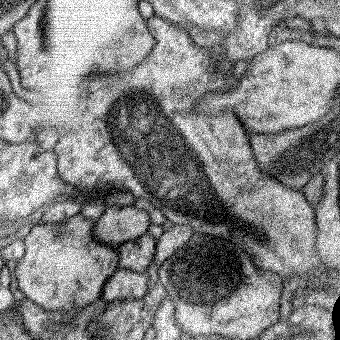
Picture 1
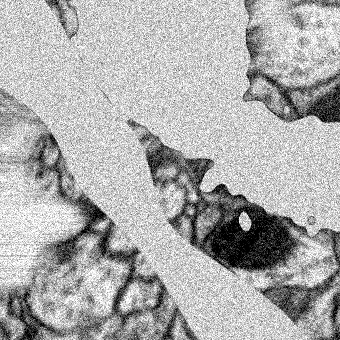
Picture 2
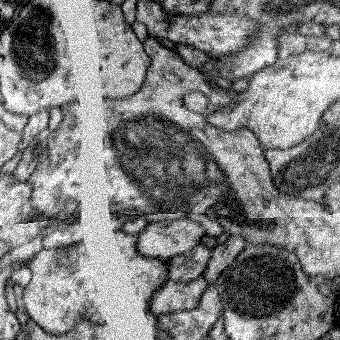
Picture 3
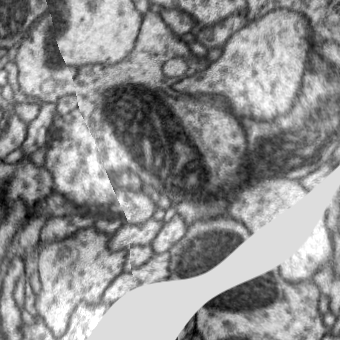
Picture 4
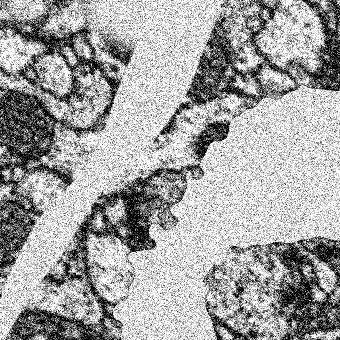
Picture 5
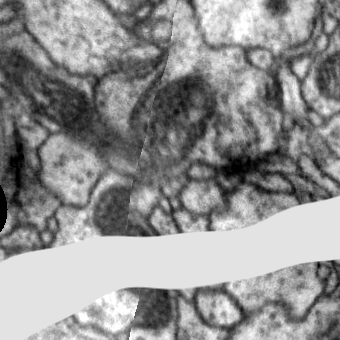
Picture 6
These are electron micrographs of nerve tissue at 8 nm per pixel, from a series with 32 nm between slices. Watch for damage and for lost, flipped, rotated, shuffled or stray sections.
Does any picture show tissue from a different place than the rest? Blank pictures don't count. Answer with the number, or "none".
5

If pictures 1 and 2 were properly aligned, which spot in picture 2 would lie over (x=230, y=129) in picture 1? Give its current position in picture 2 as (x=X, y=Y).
(x=265, y=88)

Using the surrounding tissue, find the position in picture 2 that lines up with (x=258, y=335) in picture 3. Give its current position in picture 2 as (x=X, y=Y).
(x=269, y=281)

